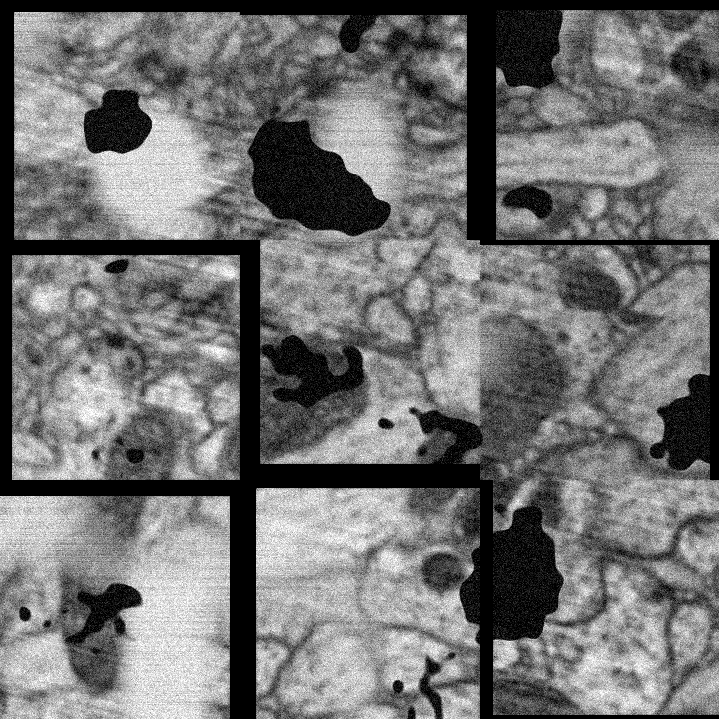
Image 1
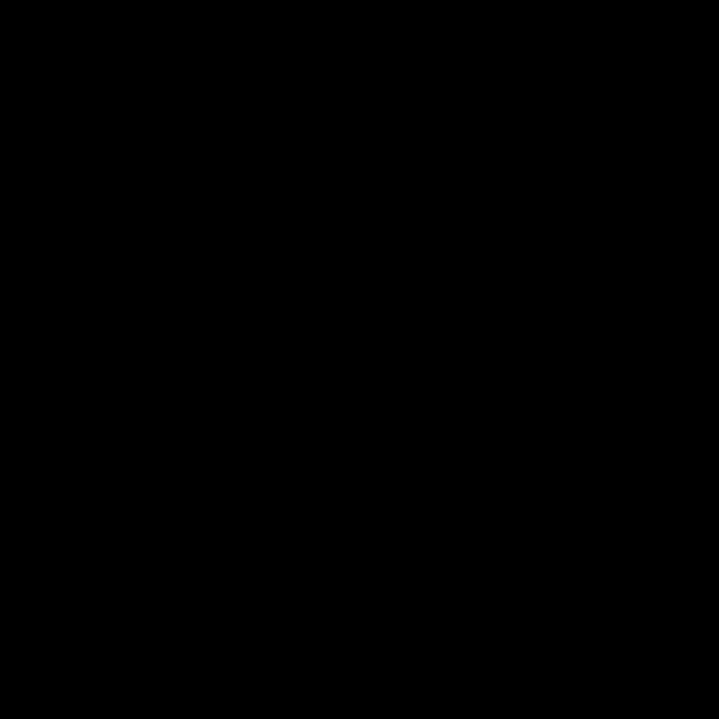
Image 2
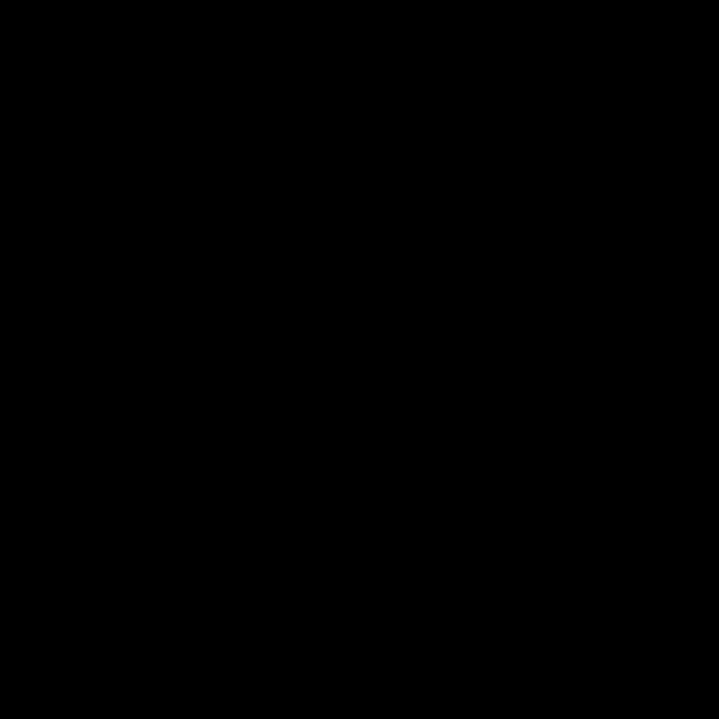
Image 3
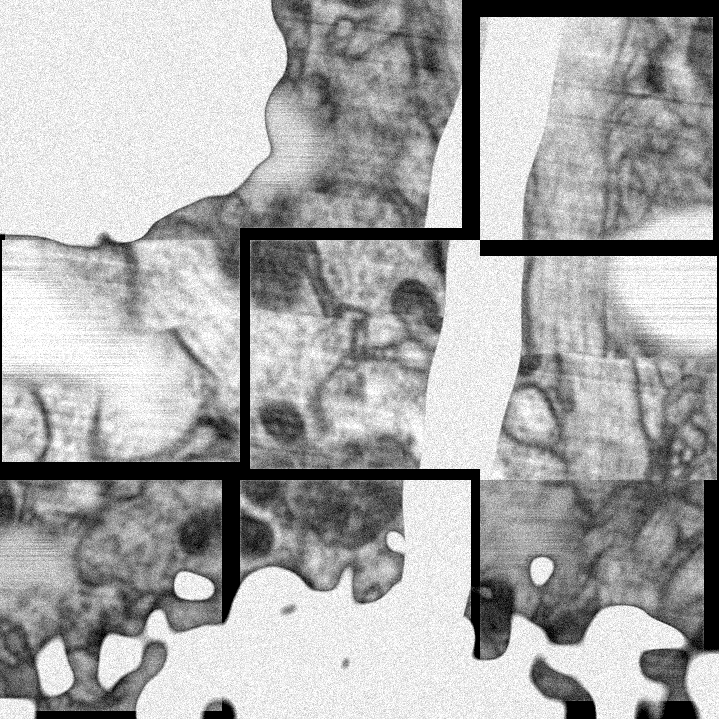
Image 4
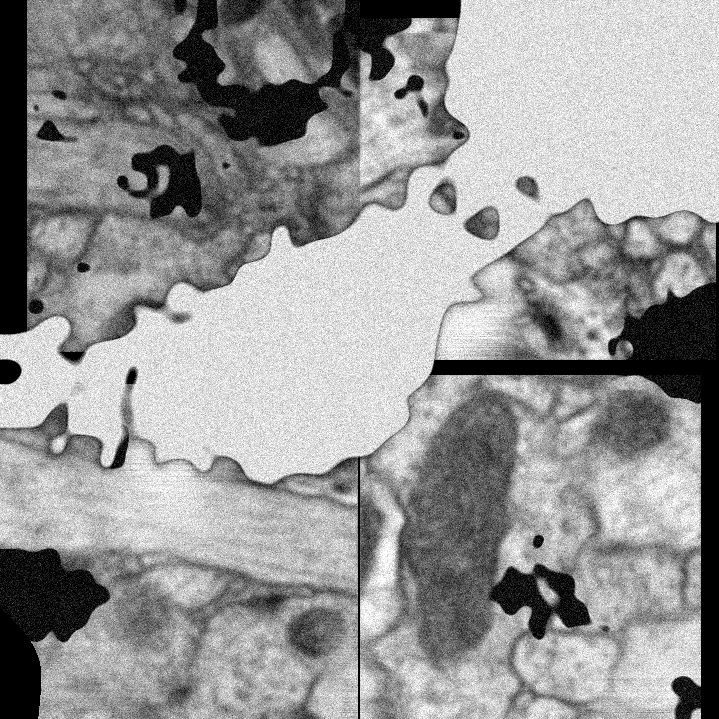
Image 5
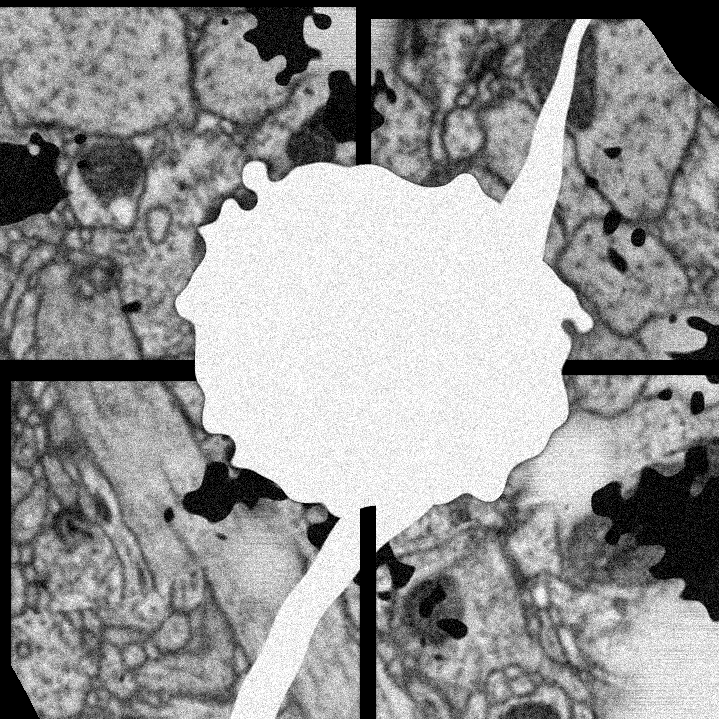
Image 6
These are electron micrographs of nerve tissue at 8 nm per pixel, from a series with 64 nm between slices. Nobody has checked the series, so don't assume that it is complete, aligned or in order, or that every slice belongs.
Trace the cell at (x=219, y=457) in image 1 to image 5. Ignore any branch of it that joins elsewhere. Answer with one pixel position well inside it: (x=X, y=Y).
(x=573, y=435)

